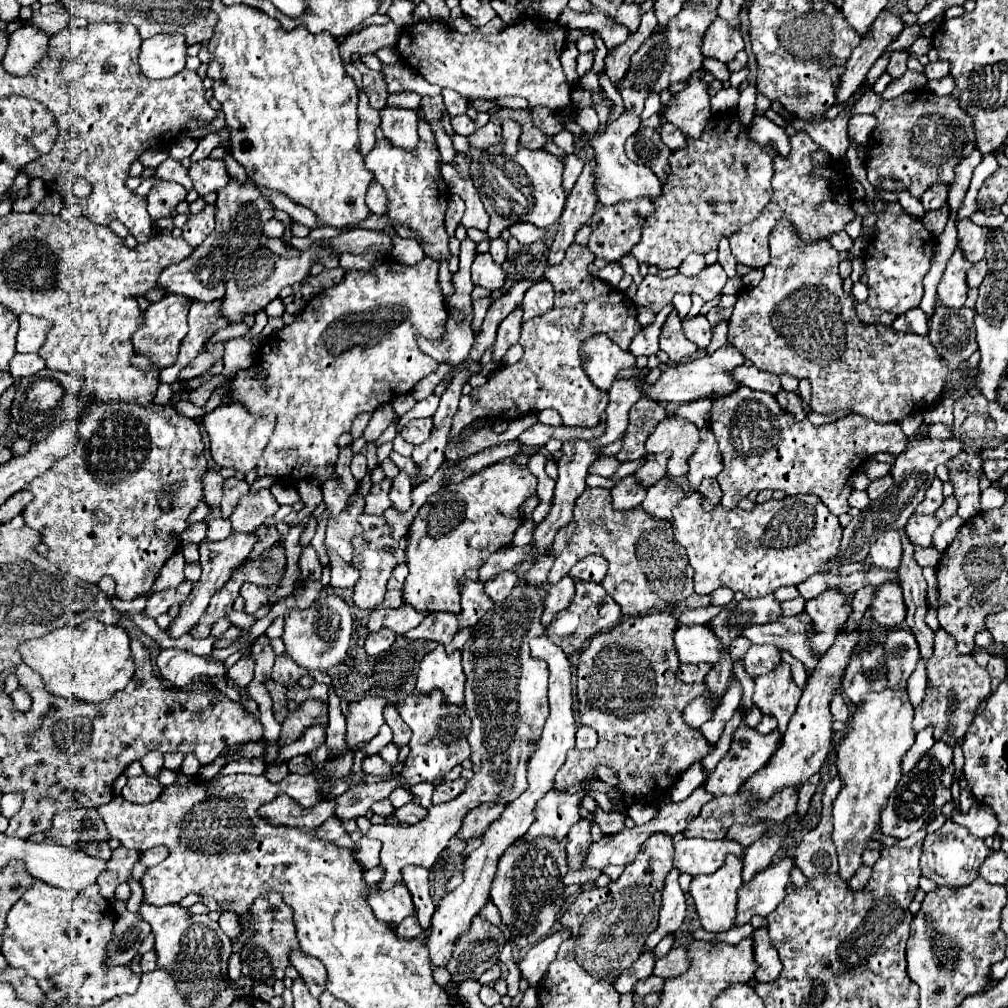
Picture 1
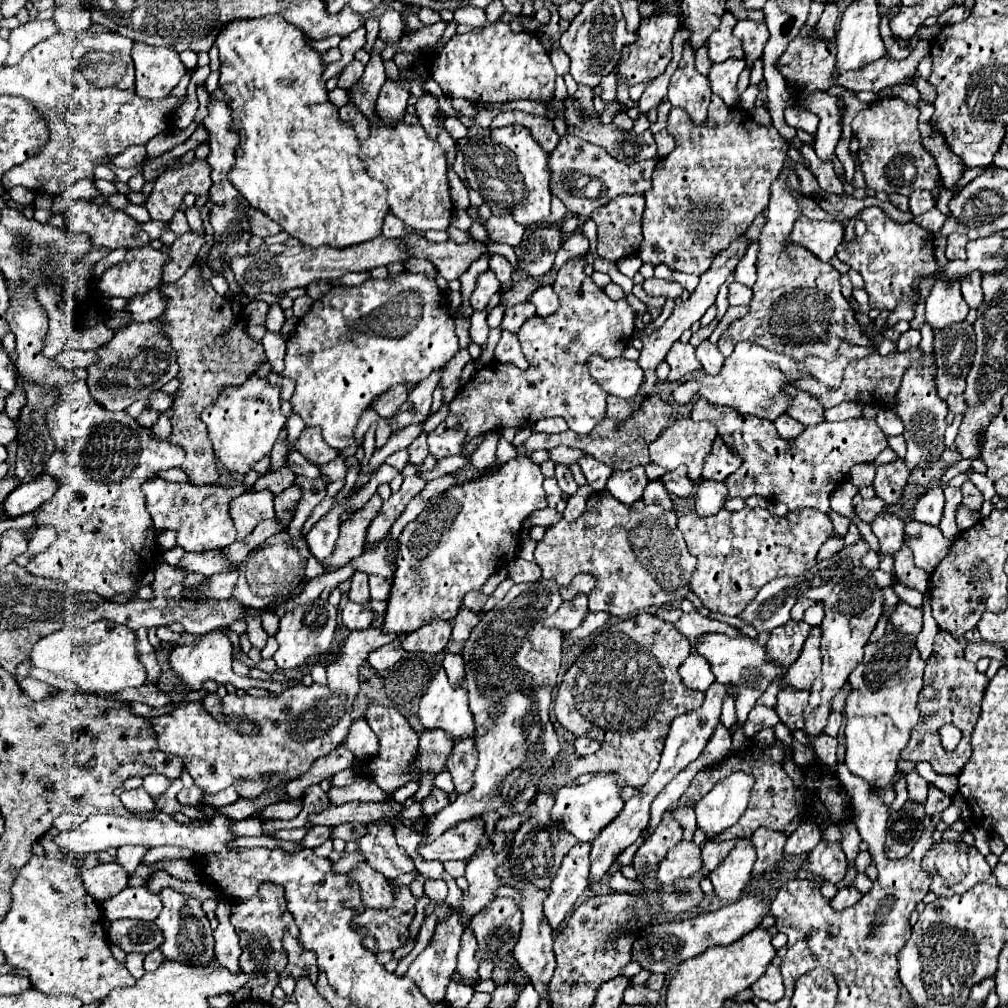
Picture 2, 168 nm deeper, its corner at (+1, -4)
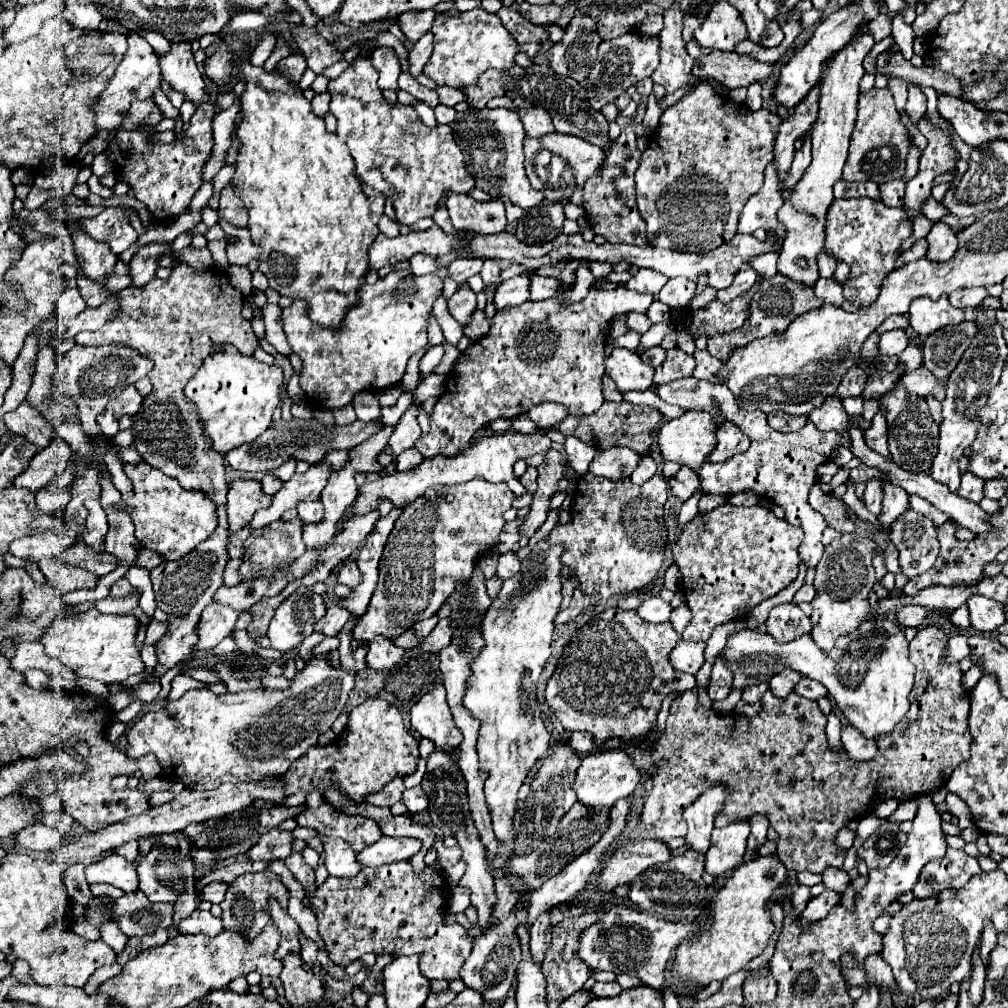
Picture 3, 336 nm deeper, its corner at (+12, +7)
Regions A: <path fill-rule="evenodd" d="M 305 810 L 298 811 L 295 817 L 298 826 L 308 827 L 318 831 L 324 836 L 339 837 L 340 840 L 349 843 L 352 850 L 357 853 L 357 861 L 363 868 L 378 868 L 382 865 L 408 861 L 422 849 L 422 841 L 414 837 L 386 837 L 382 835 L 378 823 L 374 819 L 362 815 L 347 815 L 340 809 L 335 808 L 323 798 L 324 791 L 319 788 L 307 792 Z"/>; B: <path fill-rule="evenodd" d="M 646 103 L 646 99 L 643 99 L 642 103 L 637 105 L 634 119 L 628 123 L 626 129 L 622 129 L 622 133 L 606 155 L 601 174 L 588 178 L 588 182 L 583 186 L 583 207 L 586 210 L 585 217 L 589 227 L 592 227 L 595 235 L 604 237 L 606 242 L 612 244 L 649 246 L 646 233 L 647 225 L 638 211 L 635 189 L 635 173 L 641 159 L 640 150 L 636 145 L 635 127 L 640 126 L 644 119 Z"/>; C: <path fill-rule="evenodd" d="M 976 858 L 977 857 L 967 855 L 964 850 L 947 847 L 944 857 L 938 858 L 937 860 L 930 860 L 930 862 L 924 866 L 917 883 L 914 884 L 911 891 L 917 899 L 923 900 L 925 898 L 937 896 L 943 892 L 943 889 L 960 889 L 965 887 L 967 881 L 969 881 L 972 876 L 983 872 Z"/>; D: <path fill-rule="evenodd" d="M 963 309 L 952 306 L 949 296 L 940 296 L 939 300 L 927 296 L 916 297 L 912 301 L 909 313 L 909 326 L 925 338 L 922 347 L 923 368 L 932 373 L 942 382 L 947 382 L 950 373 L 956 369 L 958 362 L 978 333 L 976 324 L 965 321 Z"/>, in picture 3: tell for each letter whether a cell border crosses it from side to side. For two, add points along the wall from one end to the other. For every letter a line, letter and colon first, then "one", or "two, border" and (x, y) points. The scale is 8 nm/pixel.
A: two, border (382, 837), (369, 844), (357, 853)
B: one
C: one
D: two, border (964, 320), (957, 324), (947, 324), (924, 337)

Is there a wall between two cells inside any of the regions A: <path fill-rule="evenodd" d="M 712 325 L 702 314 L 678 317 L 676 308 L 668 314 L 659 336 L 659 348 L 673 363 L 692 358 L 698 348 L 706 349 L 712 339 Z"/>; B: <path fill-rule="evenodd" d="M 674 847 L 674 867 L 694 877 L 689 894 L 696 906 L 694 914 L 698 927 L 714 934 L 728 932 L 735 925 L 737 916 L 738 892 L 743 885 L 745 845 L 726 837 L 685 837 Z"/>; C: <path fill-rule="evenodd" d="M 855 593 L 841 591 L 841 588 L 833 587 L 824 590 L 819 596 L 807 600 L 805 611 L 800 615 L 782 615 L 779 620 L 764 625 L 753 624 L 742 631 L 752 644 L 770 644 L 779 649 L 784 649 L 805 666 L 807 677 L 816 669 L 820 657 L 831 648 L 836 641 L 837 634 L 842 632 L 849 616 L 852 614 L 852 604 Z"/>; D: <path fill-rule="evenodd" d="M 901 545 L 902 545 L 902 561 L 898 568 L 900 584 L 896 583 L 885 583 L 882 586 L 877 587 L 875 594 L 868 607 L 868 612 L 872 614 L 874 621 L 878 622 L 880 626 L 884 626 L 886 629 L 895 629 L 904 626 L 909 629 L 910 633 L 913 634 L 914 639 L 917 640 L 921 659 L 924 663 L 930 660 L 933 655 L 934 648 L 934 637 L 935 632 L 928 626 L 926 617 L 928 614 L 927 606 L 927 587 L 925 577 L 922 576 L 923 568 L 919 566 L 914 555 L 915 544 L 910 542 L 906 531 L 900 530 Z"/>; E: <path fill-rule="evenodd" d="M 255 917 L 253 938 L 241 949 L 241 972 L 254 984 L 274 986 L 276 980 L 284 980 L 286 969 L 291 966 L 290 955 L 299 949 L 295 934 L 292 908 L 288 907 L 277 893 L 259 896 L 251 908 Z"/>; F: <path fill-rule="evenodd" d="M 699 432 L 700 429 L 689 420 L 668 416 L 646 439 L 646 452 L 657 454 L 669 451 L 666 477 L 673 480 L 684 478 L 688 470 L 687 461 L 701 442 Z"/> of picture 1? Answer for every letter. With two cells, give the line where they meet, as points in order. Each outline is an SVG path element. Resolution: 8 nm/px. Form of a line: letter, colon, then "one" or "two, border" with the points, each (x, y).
A: two, border (681, 320), (681, 330), (698, 347)
B: two, border (742, 861), (736, 855), (730, 854), (711, 873), (702, 873), (694, 877)
C: two, border (806, 611), (815, 627), (815, 634), (810, 639), (810, 644), (820, 656)
D: two, border (899, 585), (902, 590), (905, 611), (902, 621), (904, 625)
E: one
F: one

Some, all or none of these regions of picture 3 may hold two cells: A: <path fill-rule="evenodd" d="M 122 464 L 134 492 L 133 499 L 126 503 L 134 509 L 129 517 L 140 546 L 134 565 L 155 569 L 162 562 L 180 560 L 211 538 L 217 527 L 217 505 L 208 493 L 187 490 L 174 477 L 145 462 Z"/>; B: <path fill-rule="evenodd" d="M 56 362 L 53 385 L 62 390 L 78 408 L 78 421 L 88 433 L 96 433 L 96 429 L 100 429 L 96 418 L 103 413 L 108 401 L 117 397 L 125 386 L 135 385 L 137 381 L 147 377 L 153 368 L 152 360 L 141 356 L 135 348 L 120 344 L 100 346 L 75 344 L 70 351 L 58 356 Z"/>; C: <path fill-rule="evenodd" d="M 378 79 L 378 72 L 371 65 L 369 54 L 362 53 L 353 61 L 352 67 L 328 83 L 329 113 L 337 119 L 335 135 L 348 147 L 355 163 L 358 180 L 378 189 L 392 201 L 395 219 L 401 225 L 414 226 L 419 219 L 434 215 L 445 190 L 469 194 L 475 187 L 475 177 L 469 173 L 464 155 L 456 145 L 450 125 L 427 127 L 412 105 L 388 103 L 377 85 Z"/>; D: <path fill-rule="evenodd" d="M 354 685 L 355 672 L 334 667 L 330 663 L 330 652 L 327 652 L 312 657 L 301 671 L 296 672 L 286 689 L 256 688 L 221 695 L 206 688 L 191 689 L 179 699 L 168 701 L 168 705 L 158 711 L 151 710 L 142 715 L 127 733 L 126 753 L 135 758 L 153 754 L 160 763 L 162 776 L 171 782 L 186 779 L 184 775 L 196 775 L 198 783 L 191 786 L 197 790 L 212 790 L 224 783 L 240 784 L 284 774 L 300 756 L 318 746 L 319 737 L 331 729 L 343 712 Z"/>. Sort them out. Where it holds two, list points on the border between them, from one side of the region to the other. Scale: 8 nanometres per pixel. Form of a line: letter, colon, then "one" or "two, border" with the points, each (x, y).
A: two, border (140, 547), (150, 548), (165, 560)
B: one
C: one
D: one

